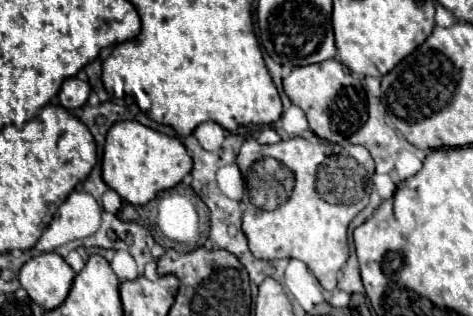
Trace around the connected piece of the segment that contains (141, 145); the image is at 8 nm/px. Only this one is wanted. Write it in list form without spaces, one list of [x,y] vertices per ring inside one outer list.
[[[135,120],[115,122],[105,136],[101,176],[109,188],[113,188],[133,206],[147,204],[155,198],[157,192],[173,188],[183,180],[185,174],[191,172],[191,168],[191,156],[179,138],[151,130]]]

